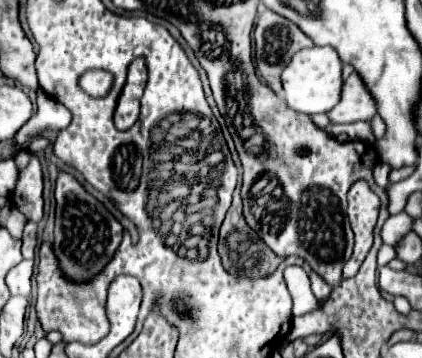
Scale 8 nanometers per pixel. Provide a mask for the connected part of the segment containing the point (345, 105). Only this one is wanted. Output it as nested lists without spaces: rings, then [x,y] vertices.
[[[352,72],[344,80],[344,92],[342,92],[340,104],[336,104],[336,108],[332,108],[332,112],[328,112],[330,120],[334,124],[358,122],[358,120],[372,120],[376,114],[378,114],[376,100],[372,98],[372,94],[366,88],[360,74]]]

